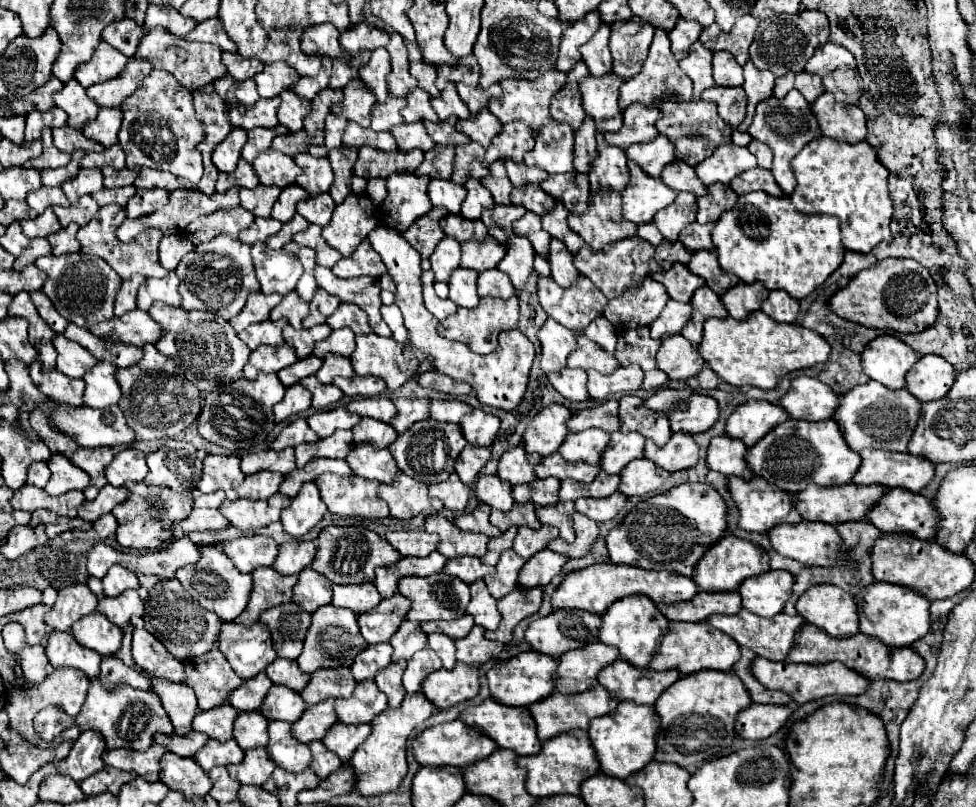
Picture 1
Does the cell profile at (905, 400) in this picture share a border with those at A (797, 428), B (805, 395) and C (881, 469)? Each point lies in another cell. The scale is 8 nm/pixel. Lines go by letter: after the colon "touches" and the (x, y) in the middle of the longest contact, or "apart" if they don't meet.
A: touches (843, 436)
B: touches (837, 407)
C: touches (883, 449)

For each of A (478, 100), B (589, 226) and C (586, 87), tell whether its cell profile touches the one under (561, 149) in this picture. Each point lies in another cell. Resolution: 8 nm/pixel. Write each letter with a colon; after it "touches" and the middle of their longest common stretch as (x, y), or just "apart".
A: apart
B: apart
C: apart

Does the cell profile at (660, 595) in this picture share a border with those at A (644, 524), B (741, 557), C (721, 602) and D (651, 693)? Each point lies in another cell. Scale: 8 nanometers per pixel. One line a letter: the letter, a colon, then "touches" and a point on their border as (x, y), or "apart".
A: touches (652, 569)
B: touches (696, 583)
C: touches (678, 601)
D: apart

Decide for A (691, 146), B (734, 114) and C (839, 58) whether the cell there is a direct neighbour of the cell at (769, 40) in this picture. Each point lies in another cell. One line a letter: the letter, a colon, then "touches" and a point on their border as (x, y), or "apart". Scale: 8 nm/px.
A: apart
B: apart
C: touches (813, 54)

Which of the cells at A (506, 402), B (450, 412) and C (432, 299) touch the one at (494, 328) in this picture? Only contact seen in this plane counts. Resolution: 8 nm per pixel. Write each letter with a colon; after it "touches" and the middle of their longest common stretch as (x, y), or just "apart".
A: touches (468, 344)
B: apart
C: touches (451, 315)

